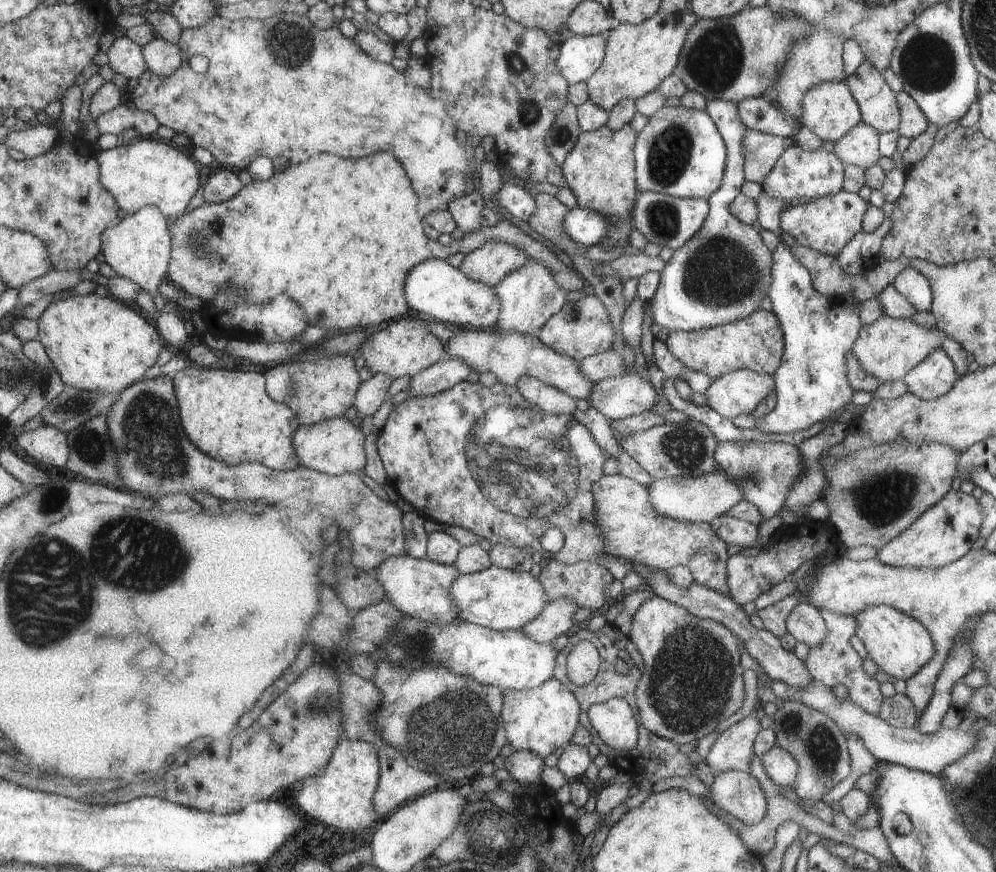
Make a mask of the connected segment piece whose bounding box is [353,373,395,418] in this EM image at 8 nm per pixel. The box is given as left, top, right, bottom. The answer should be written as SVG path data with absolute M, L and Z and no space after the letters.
M376 373L369 380L364 381L357 390L356 400L353 402L358 415L363 418L373 415L385 401L388 388L394 379L386 373Z

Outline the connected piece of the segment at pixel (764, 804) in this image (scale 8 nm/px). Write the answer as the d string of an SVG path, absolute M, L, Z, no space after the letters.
M748 771L718 773L710 789L715 805L744 824L756 825L768 812L768 796Z

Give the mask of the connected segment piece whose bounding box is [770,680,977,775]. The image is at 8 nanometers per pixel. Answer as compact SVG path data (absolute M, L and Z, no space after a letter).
M778 680L772 681L770 686L773 693L781 698L782 702L794 701L828 715L828 718L833 720L845 735L854 735L861 739L878 761L888 761L896 765L904 765L911 769L938 775L946 765L954 762L960 755L966 754L974 746L977 739L977 734L971 730L972 727L965 732L957 727L943 727L932 734L918 732L916 727L909 729L894 728L885 723L878 715L870 714L861 709L855 702L849 699L838 700L831 687L822 682L815 681L812 685L798 688Z

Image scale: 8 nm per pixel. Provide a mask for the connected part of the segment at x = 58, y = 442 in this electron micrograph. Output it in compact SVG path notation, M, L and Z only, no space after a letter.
M43 424L37 429L22 433L19 444L28 454L58 468L69 466L71 448L69 433L54 425Z

